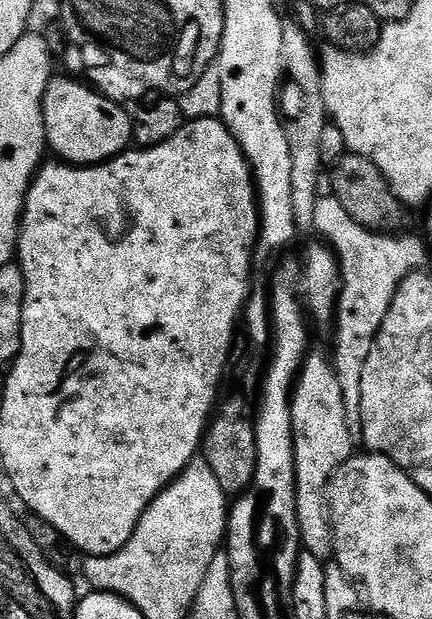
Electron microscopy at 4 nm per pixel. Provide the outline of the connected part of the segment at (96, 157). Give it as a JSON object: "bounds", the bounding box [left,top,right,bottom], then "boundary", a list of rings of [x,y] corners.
{"bounds":[42,76,134,165],"boundary":[[[55,76],[48,83],[42,100],[46,144],[55,158],[72,165],[100,165],[131,148],[134,122],[123,106],[111,101],[89,84]]]}

